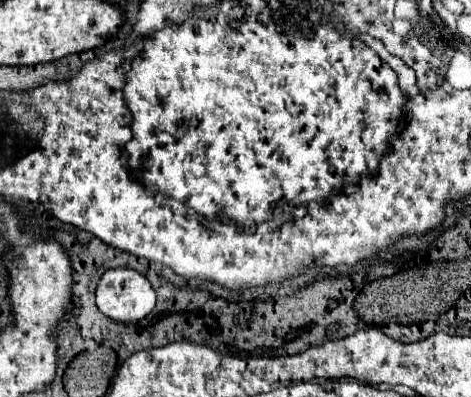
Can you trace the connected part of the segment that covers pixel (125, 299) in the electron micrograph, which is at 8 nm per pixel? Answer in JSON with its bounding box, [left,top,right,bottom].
[97,269,155,323]

